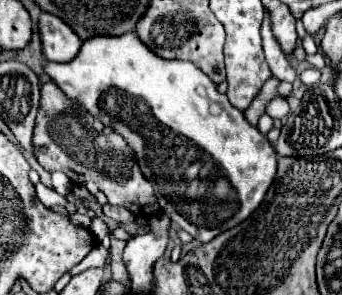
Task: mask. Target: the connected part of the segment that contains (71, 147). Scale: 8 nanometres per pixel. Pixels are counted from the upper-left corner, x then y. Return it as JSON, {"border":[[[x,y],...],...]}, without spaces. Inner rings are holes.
{"border":[[[44,83],[42,85],[42,99],[40,99],[40,111],[36,117],[32,147],[34,157],[46,171],[64,171],[72,183],[86,183],[94,181],[100,191],[108,197],[110,205],[154,205],[154,209],[146,209],[146,217],[154,215],[158,211],[156,195],[152,191],[152,185],[144,179],[136,155],[132,155],[132,149],[120,135],[114,135],[114,145],[104,143],[98,147],[102,137],[92,127],[92,115],[84,111],[74,99],[68,99],[56,83]]]}

